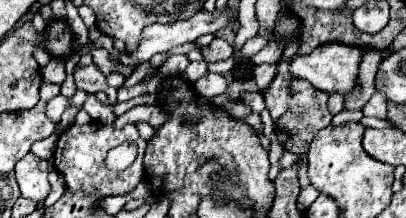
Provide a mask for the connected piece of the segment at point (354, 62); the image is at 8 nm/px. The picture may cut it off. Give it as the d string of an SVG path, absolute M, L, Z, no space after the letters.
M324 43L306 57L294 57L290 63L290 73L296 79L304 79L304 81L312 83L316 89L320 89L324 93L348 95L350 91L354 91L358 87L360 61L362 61L362 51L358 47L340 45L340 43Z

